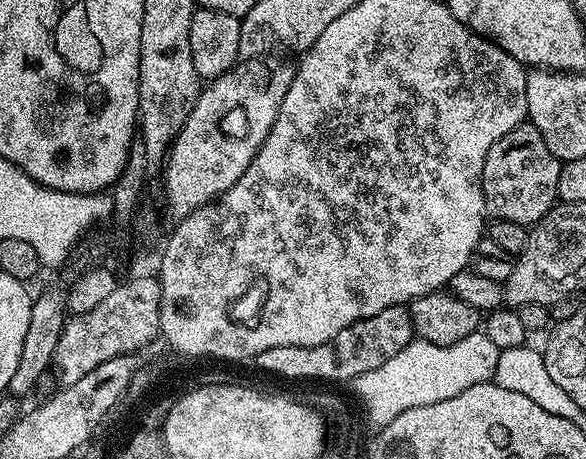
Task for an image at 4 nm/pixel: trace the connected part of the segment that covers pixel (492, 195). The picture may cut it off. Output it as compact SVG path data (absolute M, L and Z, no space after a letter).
M528 121L518 122L485 153L479 182L483 185L486 216L490 220L502 219L526 225L538 223L558 202L562 166L561 160L547 149L547 141L543 141L543 133L539 133L539 129Z

